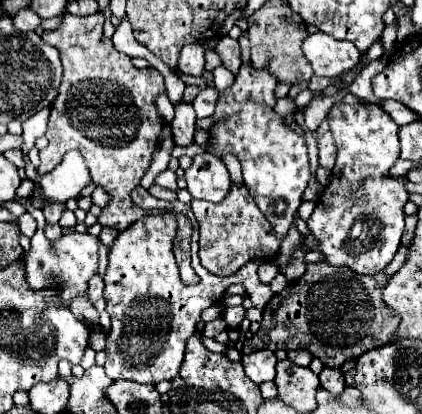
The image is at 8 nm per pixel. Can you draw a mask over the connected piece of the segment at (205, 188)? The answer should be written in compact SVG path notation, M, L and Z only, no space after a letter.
M198 154L192 160L192 166L184 174L192 198L222 202L232 188L224 162L212 154Z

